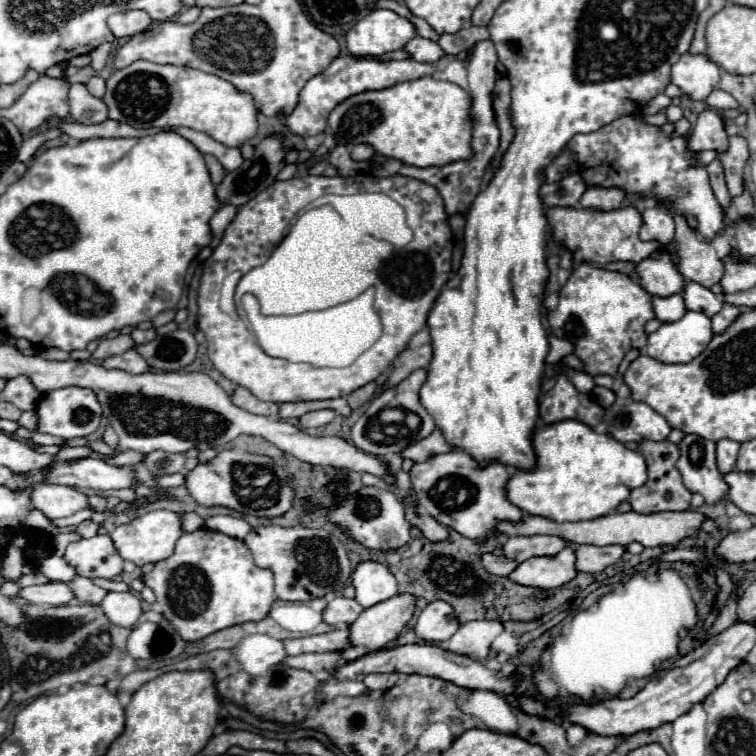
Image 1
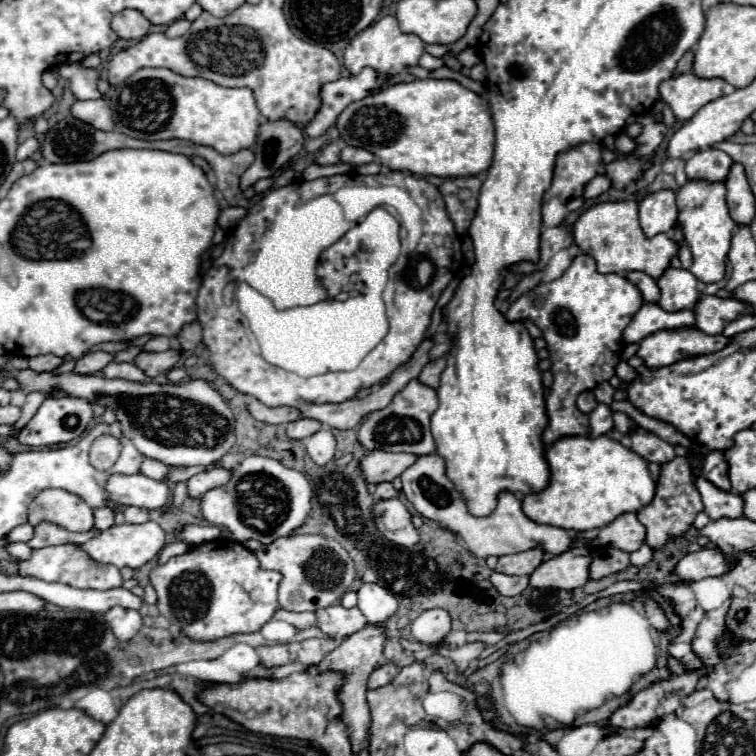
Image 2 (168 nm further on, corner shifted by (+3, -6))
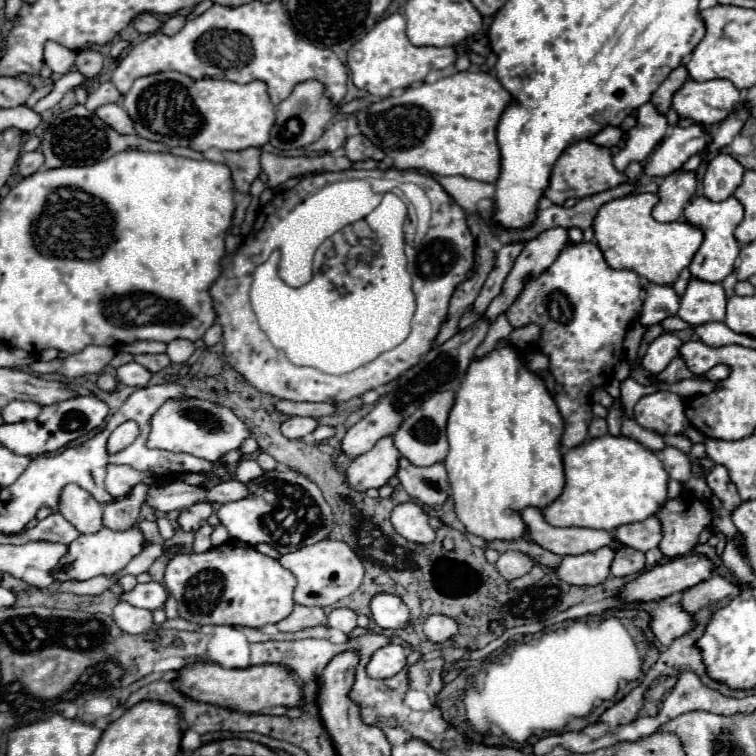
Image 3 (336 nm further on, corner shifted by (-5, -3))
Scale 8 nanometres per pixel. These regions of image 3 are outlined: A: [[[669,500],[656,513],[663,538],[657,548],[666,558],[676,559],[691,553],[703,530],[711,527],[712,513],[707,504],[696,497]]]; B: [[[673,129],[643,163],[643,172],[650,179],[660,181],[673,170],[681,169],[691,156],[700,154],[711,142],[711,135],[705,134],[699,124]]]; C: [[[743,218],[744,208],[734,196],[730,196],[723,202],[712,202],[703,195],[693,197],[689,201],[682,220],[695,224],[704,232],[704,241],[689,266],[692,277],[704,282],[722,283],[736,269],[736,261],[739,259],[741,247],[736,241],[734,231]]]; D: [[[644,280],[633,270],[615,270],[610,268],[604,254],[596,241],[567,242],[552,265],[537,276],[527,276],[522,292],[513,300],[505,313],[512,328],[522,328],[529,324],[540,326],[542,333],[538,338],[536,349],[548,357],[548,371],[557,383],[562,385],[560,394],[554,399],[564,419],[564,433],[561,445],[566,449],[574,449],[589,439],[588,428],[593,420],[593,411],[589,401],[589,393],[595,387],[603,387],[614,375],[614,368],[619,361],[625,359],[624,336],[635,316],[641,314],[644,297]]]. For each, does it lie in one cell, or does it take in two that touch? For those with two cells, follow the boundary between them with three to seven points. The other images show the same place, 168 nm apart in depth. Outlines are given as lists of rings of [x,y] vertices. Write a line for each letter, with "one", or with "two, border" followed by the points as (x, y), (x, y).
A: one
B: one
C: one
D: one

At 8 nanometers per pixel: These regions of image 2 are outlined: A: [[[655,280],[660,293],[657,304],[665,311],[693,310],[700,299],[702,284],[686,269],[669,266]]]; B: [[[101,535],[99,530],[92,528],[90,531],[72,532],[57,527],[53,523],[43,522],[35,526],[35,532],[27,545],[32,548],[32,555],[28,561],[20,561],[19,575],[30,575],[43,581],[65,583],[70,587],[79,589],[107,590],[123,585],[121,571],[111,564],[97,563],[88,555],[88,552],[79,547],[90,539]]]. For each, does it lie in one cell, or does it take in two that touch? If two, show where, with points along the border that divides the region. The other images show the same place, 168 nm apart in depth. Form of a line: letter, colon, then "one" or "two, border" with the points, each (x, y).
A: one
B: two, border (78, 546), (74, 543), (66, 543), (34, 548), (32, 550)

